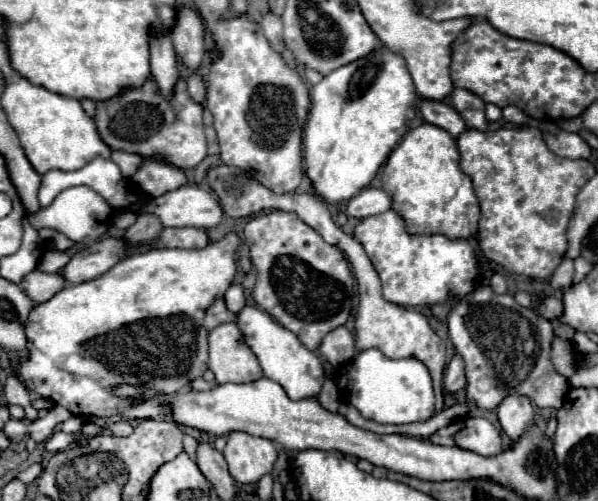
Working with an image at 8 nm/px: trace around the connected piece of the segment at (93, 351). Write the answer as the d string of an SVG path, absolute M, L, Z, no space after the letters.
M229 233L223 241L217 243L209 243L205 249L149 249L145 253L135 253L125 257L123 261L115 263L109 271L105 271L103 275L99 275L97 279L79 283L79 285L65 285L61 291L57 291L49 301L45 303L35 303L29 319L25 321L25 335L27 335L27 351L29 355L25 359L19 361L17 367L17 375L25 385L33 385L33 391L39 397L51 399L55 405L61 405L65 409L69 409L73 415L81 415L81 417L115 417L125 413L129 407L137 405L137 403L145 403L151 397L147 393L141 393L137 397L121 397L115 393L117 387L121 385L135 385L135 387L145 387L145 383L155 389L157 393L163 395L175 395L181 393L183 389L187 389L187 385L197 379L201 375L201 371L207 369L207 329L203 325L203 317L205 317L205 309L209 307L209 303L223 295L225 289L233 283L233 275L235 275L235 255L239 249L239 237L235 233Z

